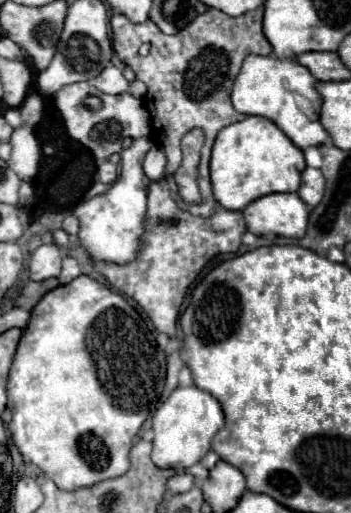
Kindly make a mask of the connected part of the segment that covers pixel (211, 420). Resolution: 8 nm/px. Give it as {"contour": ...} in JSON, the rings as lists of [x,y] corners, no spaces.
{"contour":[[[177,387],[167,401],[153,415],[153,453],[151,459],[159,469],[187,469],[201,461],[211,447],[211,439],[225,425],[219,401],[207,391],[191,387]]]}

